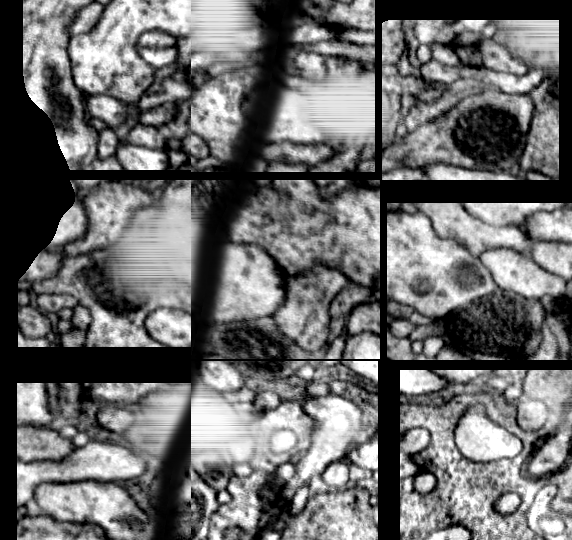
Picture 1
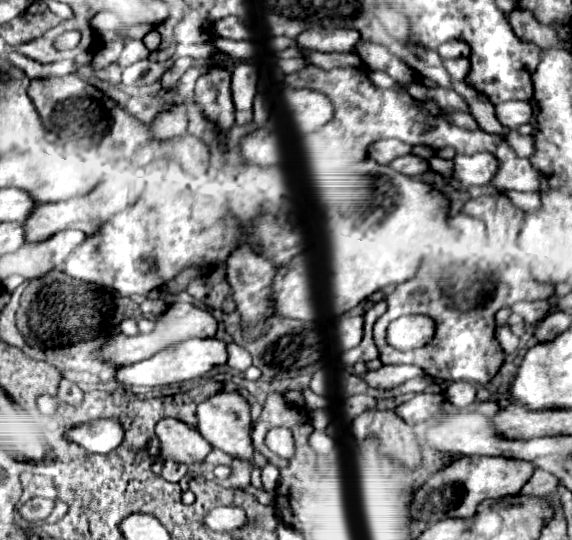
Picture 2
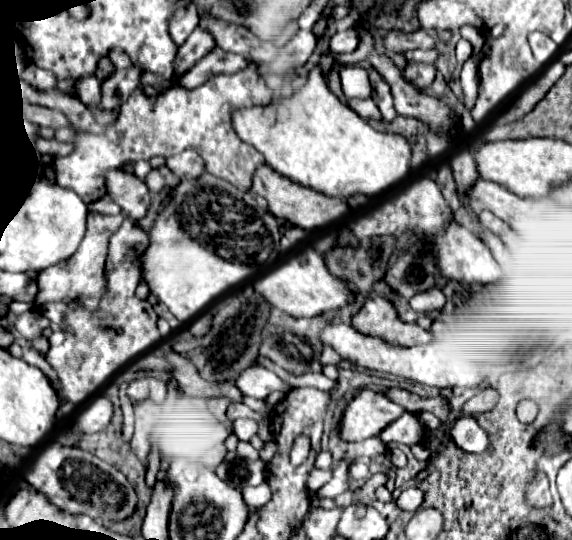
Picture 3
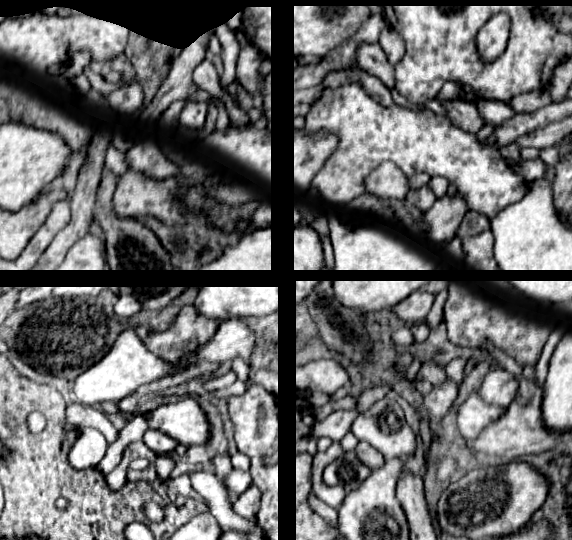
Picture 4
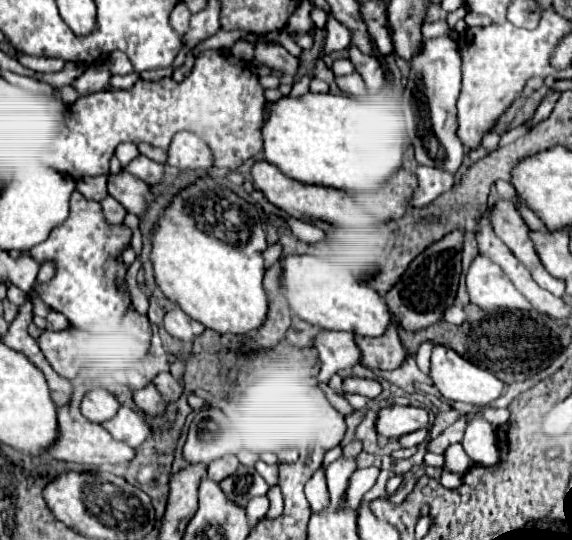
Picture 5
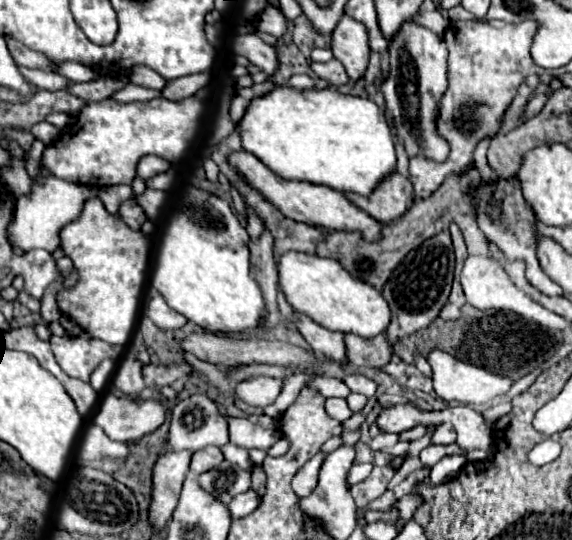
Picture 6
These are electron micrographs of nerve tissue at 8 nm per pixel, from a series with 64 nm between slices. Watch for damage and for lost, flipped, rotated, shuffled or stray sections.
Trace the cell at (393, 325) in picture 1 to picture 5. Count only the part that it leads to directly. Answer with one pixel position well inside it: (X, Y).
(454, 316)

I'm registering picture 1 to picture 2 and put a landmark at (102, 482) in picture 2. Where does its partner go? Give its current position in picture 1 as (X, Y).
(480, 493)

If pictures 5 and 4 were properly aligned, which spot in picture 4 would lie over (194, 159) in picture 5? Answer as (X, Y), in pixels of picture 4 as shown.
(374, 189)

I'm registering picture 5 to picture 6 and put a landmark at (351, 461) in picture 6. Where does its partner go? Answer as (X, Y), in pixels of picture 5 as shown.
(360, 465)

